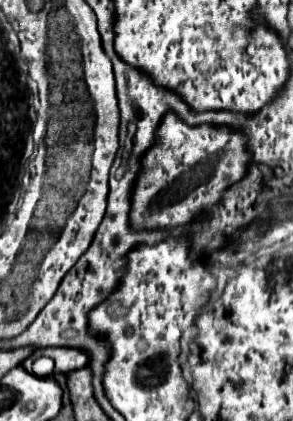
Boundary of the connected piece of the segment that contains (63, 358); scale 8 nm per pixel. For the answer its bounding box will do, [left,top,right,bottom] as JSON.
[22,348,88,374]

